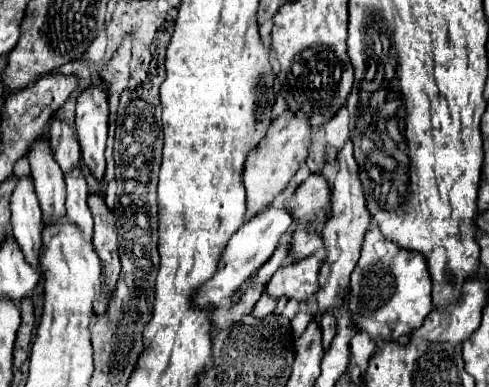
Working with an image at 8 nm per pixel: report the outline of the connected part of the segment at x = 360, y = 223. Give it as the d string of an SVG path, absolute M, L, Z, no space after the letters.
M348 139L346 145L342 149L338 149L338 175L334 181L334 191L332 191L332 219L326 223L322 239L324 239L324 247L326 247L326 259L320 267L320 289L316 293L318 299L318 315L316 319L320 321L320 315L326 309L334 309L336 305L342 303L340 299L340 291L344 291L344 287L348 287L350 283L350 273L354 271L354 265L358 263L360 257L360 247L370 223L370 215L366 211L366 203L364 203L364 195L362 195L362 185L358 179L358 163L354 161L354 151L352 151L352 141Z

